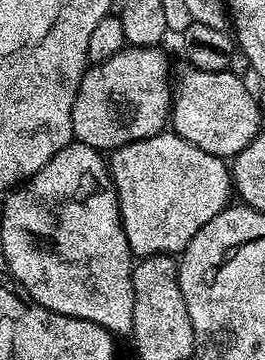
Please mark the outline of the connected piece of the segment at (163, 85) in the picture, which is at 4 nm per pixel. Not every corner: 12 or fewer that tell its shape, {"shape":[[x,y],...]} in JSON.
{"shape":[[161,47],[87,67],[73,139],[113,150],[167,127]]}

